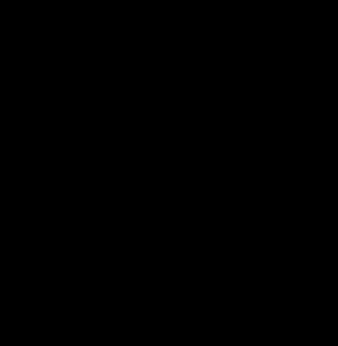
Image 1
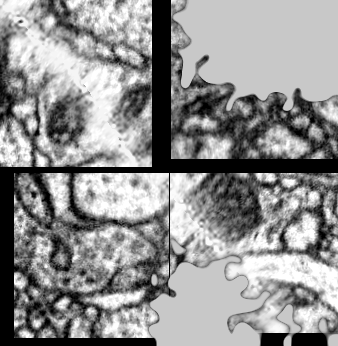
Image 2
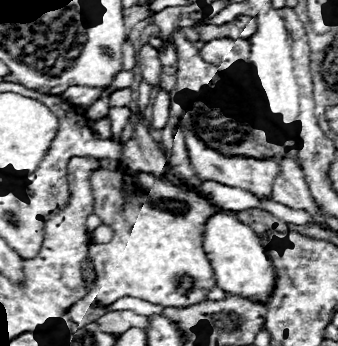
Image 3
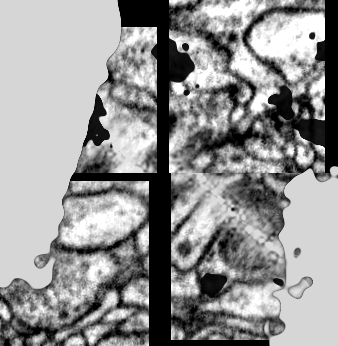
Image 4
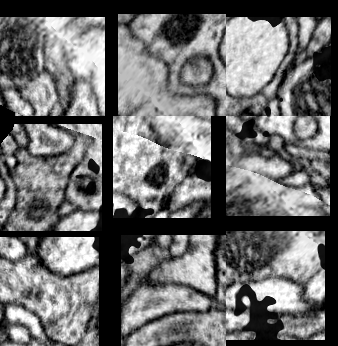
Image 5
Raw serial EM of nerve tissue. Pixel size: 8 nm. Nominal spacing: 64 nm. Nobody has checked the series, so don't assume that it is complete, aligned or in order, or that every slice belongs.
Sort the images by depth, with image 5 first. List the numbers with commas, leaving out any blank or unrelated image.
5, 3, 4, 2

